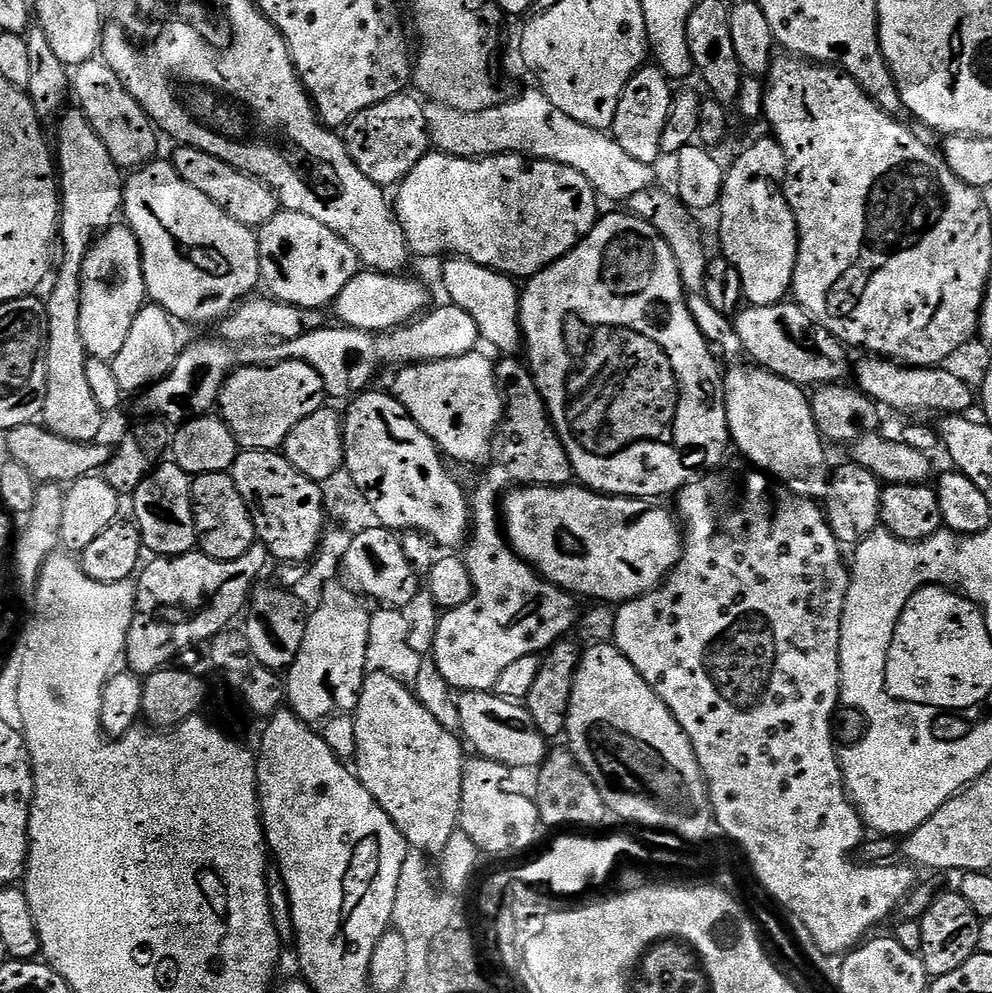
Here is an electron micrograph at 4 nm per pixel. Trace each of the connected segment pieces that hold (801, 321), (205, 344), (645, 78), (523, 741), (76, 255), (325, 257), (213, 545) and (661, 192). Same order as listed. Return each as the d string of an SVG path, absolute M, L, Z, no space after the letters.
M795 302L764 307L747 305L735 315L734 323L751 361L792 384L819 386L841 383L849 377L852 366L850 360L848 364L845 345Z
M444 302L441 308L433 307L403 328L393 328L391 332L367 332L343 326L315 328L298 338L254 344L230 344L226 340L196 340L192 345L181 347L180 356L171 370L157 384L143 393L144 408L152 418L164 422L183 422L196 416L209 415L217 407L220 391L228 375L241 366L268 368L284 360L301 360L318 370L322 386L329 397L347 401L355 398L369 387L368 384L380 368L387 364L407 366L429 364L435 360L462 358L477 351L481 343L480 331L457 304Z
M645 66L636 71L626 82L626 90L622 90L622 98L618 98L618 114L614 114L614 122L610 135L630 154L638 158L638 162L659 165L662 160L662 132L673 103L674 89L664 71L655 66Z
M493 691L463 692L457 701L462 721L461 735L470 746L474 746L473 751L477 755L515 770L536 770L543 764L550 751L550 744L538 726L534 726L534 718L530 718L523 703L502 699Z
M69 107L59 117L56 126L54 164L58 169L60 186L58 244L64 247L64 261L60 264L60 273L56 276L52 293L46 296L48 353L42 423L62 438L90 444L101 439L100 431L104 428L106 413L98 406L98 402L94 402L90 381L86 378L89 354L84 349L82 334L78 330L80 268L96 237L104 229L113 227L115 220L112 219L121 215L126 180L121 168L110 158L110 150L106 150L102 138L98 138L86 114L79 107Z
M287 210L277 212L269 224L259 229L258 239L260 279L263 287L268 287L267 291L284 304L293 304L299 308L323 309L324 304L331 305L335 301L336 296L342 292L342 286L346 286L346 282L350 282L350 278L354 278L362 268L358 254L345 240L338 238L334 230L322 226L322 222L306 218L306 214Z
M228 472L202 474L192 481L192 505L199 551L215 560L242 558L257 543L256 527L238 486Z
M653 186L646 190L638 190L626 202L627 211L632 215L650 222L654 230L674 250L674 258L678 262L678 274L682 278L685 289L689 293L703 292L704 284L708 280L708 264L710 253L704 249L704 240L700 237L700 228L695 224L693 213L680 201L676 194L667 192L661 186Z

